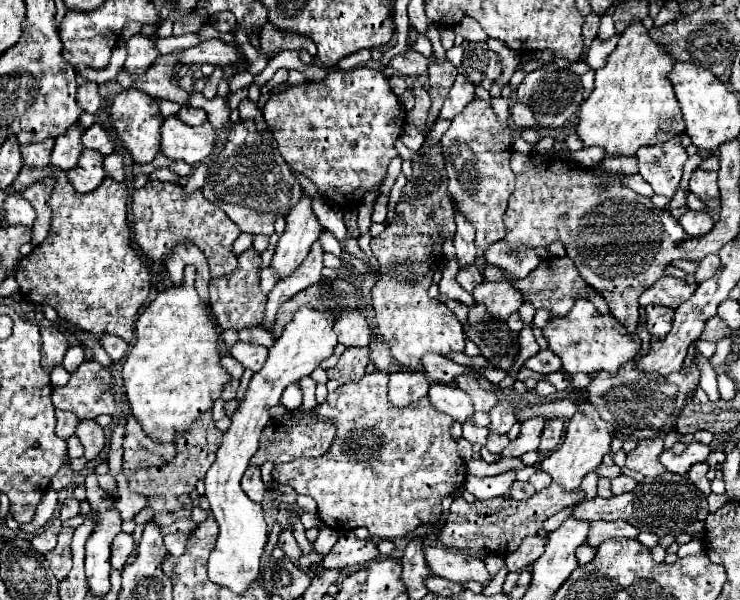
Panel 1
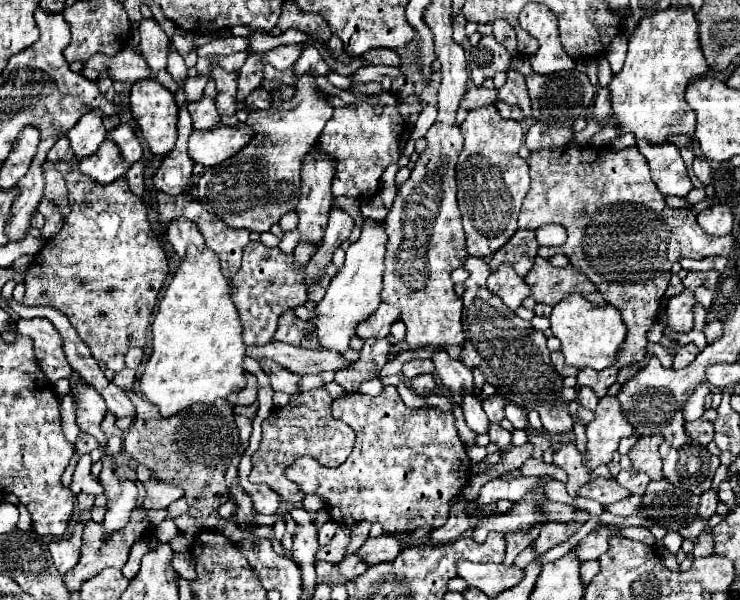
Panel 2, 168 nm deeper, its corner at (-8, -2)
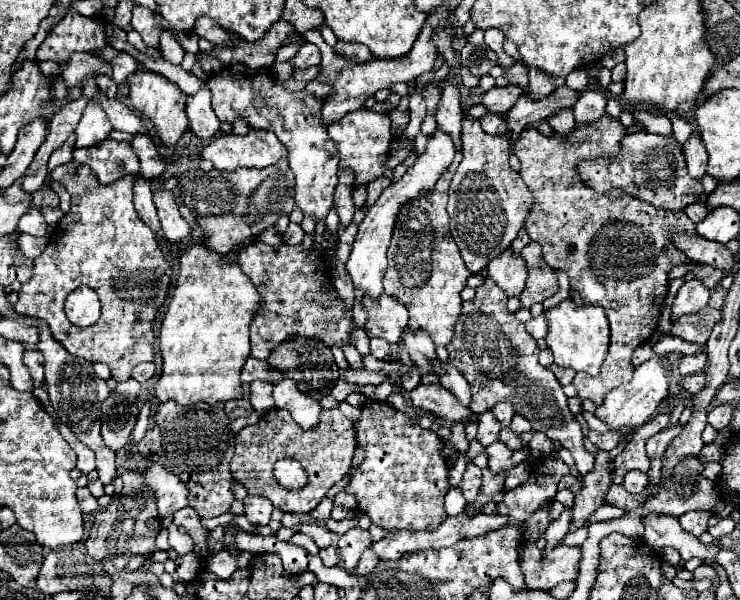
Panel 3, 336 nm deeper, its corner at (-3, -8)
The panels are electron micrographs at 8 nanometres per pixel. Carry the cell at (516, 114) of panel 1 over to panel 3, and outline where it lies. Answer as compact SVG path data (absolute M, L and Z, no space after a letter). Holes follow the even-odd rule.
M488 112L480 118L480 124L486 132L490 134L506 134L508 132L508 122L502 114L496 114L496 112Z

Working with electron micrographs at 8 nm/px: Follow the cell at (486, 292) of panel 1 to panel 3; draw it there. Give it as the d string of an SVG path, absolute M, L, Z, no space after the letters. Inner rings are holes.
M506 250L498 258L490 260L490 264L486 266L486 272L506 292L508 298L522 294L528 272L520 256L514 256L510 250Z

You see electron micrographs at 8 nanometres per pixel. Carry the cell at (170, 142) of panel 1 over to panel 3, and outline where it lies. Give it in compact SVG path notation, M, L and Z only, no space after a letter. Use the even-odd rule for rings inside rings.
M250 130L246 136L226 134L212 140L200 160L210 160L216 170L236 170L240 166L266 168L286 156L286 146L270 130Z

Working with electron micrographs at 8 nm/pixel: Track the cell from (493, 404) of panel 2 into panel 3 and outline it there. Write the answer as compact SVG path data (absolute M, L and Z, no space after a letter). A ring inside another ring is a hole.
M500 402L500 404L496 404L496 406L492 408L492 412L494 412L494 418L496 418L498 422L512 420L512 416L514 416L514 410L512 410L512 406L510 406L510 404L506 404L506 402Z

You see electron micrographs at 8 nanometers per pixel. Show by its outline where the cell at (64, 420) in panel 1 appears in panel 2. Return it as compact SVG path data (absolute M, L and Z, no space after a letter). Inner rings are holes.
M79 434L77 436L77 440L75 440L75 450L77 450L77 454L89 454L91 450L95 450L99 444L95 442L95 438L91 438L89 434Z

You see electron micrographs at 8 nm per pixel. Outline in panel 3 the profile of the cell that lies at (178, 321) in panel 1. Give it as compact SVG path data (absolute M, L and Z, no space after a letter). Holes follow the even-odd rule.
M190 244L182 250L180 256L180 274L174 286L172 300L162 318L160 326L160 354L162 354L162 374L156 380L156 400L168 402L174 400L178 406L192 406L198 402L216 404L242 396L240 370L246 358L250 356L248 328L252 314L260 306L260 296L254 290L254 284L242 274L238 264L228 264L222 256L210 250L204 244Z

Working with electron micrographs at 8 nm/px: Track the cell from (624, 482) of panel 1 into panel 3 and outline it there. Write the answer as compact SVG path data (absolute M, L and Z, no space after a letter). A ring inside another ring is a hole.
M628 472L624 476L624 482L622 482L622 488L626 488L630 494L640 494L648 484L648 476L642 474L642 472Z

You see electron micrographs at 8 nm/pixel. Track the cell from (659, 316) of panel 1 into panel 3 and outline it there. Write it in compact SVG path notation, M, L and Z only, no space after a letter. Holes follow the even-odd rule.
M694 278L686 280L674 298L672 318L676 320L680 316L690 316L700 312L708 304L708 298L710 298L710 290L702 282Z

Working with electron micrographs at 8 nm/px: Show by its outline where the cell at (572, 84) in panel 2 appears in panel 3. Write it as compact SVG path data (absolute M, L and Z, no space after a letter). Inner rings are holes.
M514 64L512 68L506 70L506 78L510 84L522 84L522 88L528 88L526 84L526 74L528 74L528 68L524 64Z

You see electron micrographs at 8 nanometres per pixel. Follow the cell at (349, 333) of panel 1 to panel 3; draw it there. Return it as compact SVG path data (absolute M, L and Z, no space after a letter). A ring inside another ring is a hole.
M382 294L378 300L362 304L368 314L364 330L370 338L384 338L388 342L398 342L408 324L408 310L392 296Z

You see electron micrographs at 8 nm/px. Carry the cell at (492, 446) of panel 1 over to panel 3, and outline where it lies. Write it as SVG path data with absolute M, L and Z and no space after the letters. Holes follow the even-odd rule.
M486 410L486 412L482 412L478 416L478 424L480 424L480 428L478 428L478 436L476 438L482 442L482 446L490 446L492 442L498 440L498 436L500 436L500 424L492 416L490 410Z

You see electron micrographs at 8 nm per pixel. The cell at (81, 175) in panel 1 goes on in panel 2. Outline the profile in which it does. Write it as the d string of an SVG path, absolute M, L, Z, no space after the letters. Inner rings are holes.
M105 140L95 154L79 160L79 168L95 182L109 184L115 182L121 174L125 174L129 170L129 164L123 160L119 146L115 146L115 142L111 140Z

